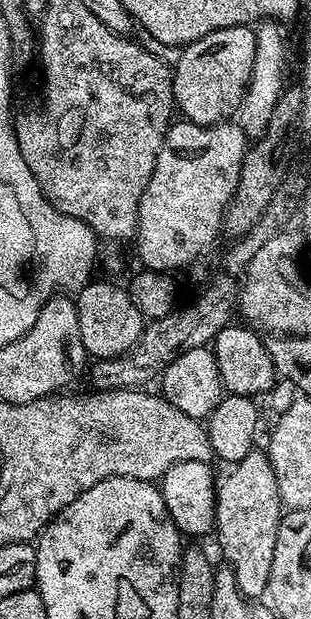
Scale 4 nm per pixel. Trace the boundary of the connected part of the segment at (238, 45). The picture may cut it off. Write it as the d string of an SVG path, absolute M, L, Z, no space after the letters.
M251 26L224 27L221 31L206 33L198 41L188 44L179 52L180 60L174 63L172 94L185 120L200 127L231 120L250 81L254 61L256 33Z

